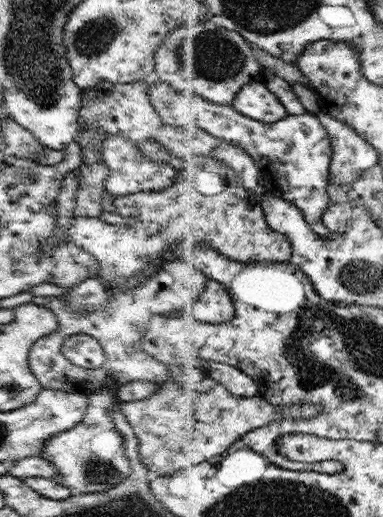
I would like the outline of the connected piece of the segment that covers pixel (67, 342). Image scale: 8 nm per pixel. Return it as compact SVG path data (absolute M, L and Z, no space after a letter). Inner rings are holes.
M82 333L70 335L62 342L62 354L80 369L96 370L106 361L99 341Z

